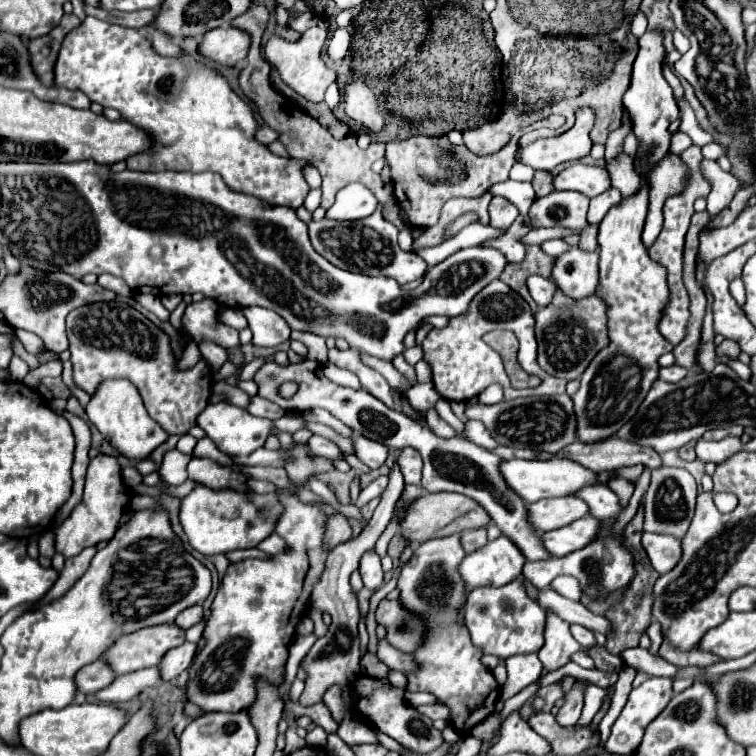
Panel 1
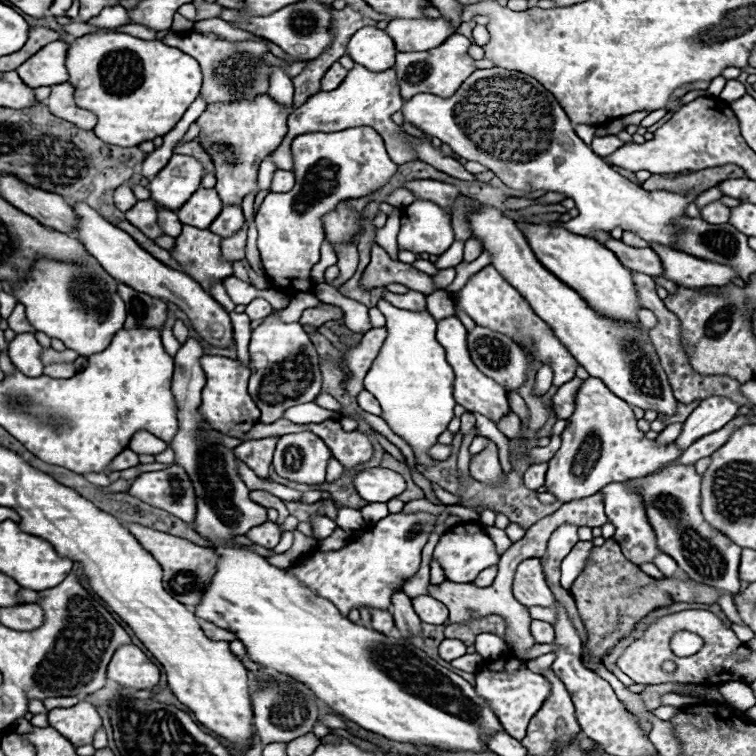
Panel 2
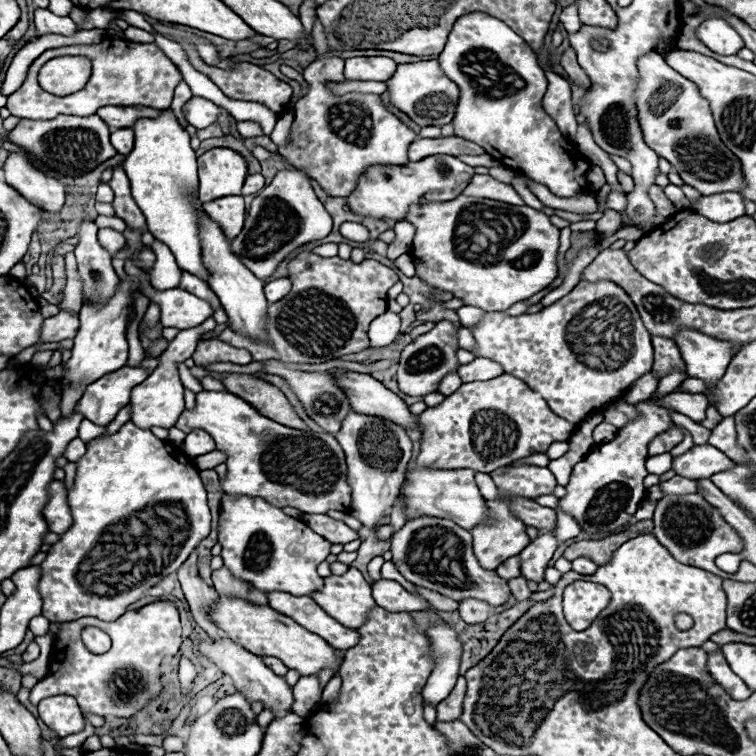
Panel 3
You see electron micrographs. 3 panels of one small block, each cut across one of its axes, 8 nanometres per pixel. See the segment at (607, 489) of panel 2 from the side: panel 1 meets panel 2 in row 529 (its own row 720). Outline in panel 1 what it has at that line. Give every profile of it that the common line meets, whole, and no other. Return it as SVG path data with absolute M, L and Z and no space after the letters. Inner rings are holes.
M650 678L642 686L634 688L630 692L628 702L622 708L618 720L612 724L612 732L604 744L604 750L608 754L632 754L638 748L646 726L666 708L670 698L672 698L672 680L670 678Z

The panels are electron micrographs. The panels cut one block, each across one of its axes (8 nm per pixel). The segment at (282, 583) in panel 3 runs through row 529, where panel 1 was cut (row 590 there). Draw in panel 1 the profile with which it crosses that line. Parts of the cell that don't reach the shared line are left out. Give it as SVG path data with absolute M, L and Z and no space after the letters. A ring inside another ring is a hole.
M284 490L278 494L280 502L284 502L284 514L276 524L276 532L286 540L290 550L274 556L272 560L240 560L228 566L202 632L206 644L196 652L192 666L188 668L186 696L204 712L236 712L248 708L256 700L258 680L266 680L272 686L282 684L284 664L288 660L288 644L294 638L296 624L300 622L302 612L308 610L308 594L312 590L312 582L316 582L320 570L324 568L324 558L328 554L326 550L322 550L326 514L308 503L300 502L292 492Z

